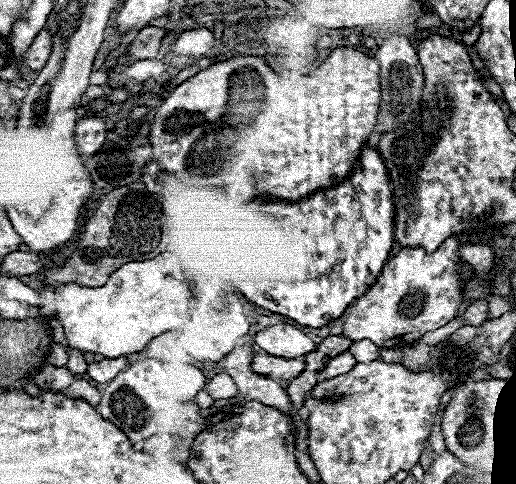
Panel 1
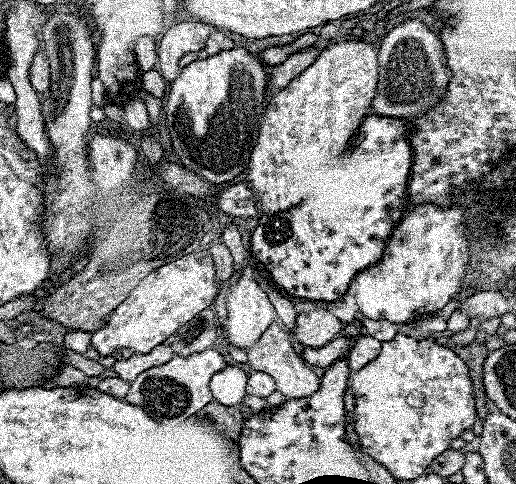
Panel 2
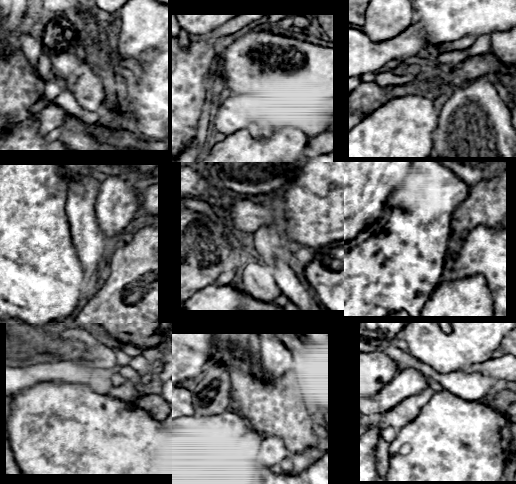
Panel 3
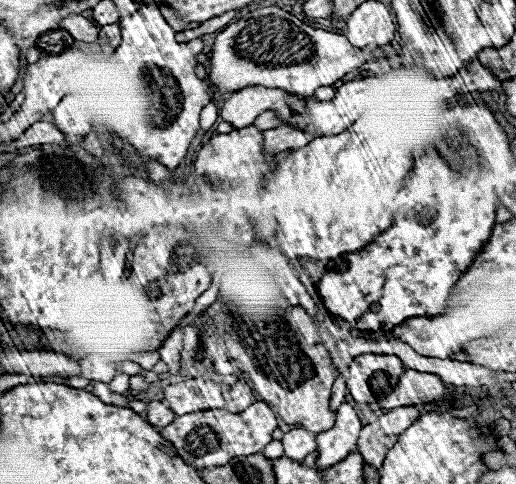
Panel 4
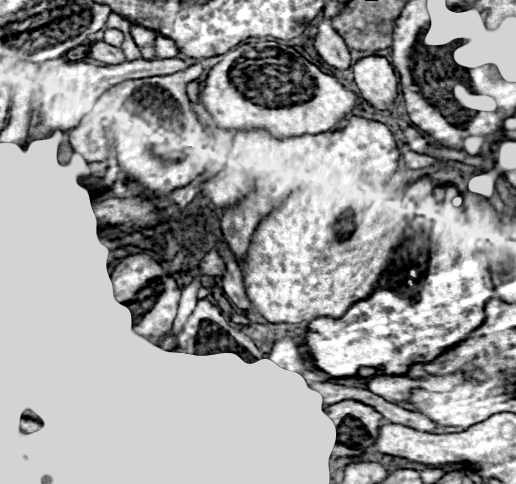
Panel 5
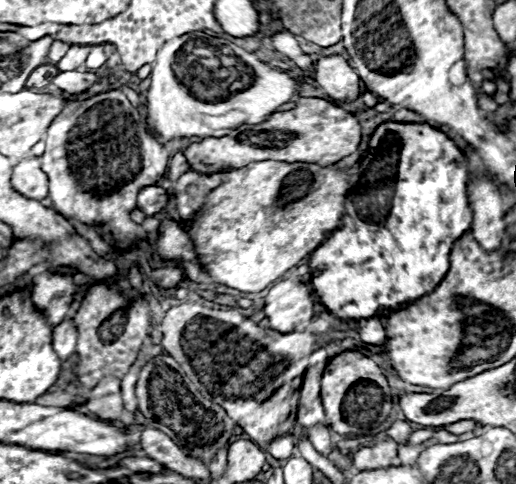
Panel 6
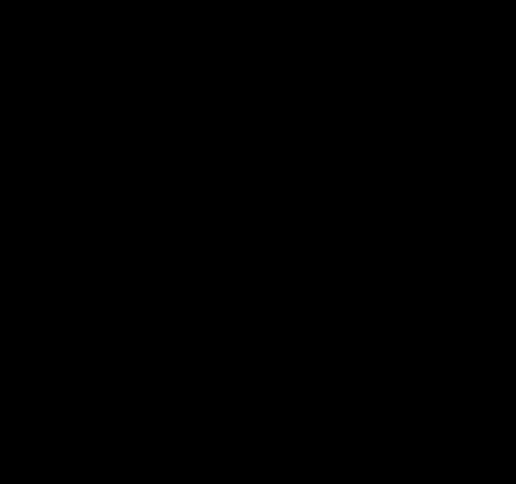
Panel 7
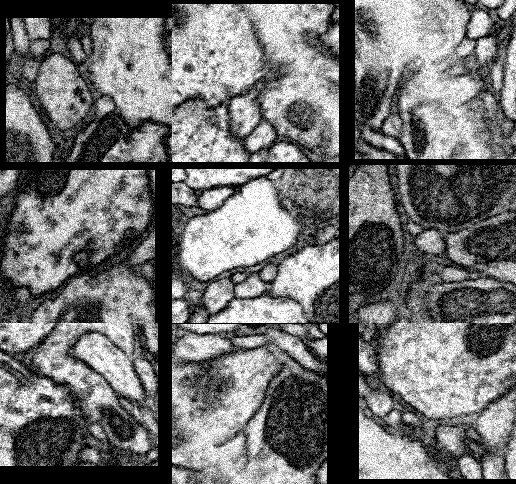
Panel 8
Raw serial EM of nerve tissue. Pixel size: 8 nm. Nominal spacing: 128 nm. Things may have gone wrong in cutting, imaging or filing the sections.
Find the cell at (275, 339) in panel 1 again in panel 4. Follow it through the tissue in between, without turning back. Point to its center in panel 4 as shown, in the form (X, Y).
(369, 378)

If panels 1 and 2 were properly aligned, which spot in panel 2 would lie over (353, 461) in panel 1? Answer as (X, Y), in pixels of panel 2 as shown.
(406, 443)

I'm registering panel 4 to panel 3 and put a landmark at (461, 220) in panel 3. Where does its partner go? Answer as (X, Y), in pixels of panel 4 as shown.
(482, 224)

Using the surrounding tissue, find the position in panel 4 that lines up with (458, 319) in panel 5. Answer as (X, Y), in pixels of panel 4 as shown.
(472, 247)

